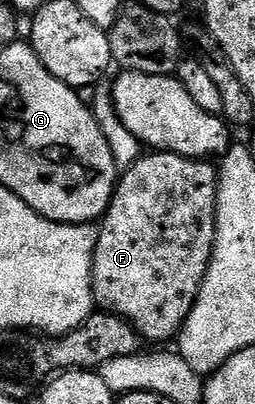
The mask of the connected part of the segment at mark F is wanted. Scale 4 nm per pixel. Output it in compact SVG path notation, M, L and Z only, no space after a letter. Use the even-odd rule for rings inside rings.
M151 151L138 157L136 163L130 165L119 175L118 183L114 185L114 196L106 208L106 214L100 221L98 228L98 241L94 251L94 286L95 305L103 312L110 312L121 320L127 320L138 331L143 341L170 340L173 341L181 332L196 298L200 294L200 286L206 277L210 259L214 253L216 242L216 194L218 193L218 170L209 159L193 160L187 156L177 156L171 152Z

